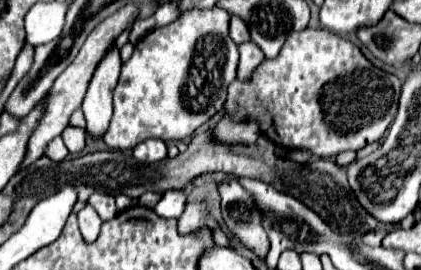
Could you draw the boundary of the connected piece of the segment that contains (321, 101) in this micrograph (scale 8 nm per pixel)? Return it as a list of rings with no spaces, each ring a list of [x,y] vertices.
[[[303,30],[293,32],[281,48],[281,54],[273,60],[265,60],[251,80],[235,80],[229,86],[225,108],[233,118],[257,120],[263,136],[287,150],[309,150],[319,158],[337,156],[345,150],[361,150],[363,146],[377,142],[387,132],[397,114],[397,102],[401,94],[401,80],[375,68],[361,50],[349,40],[339,38],[327,30]]]

